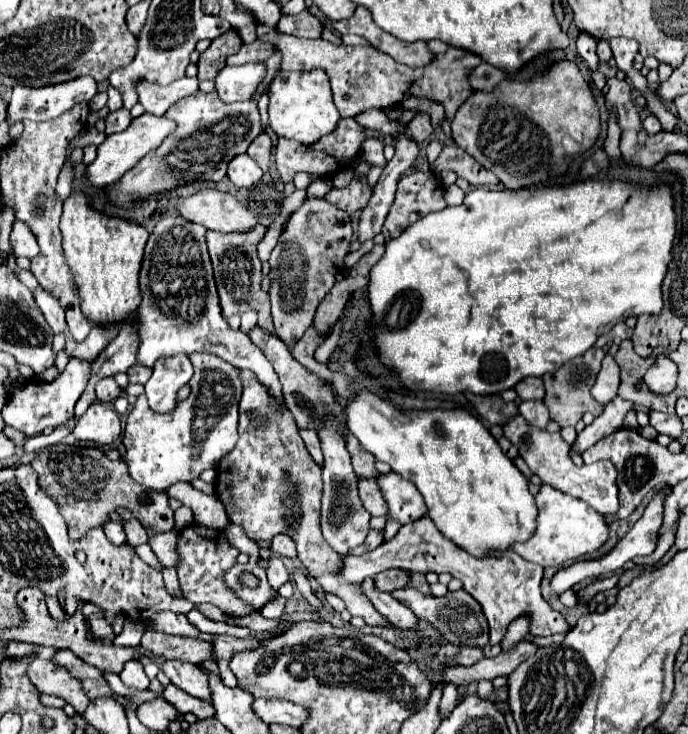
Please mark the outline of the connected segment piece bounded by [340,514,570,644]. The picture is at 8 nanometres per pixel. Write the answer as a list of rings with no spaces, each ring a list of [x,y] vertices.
[[[428,514],[412,524],[402,526],[390,542],[380,544],[376,550],[370,550],[364,556],[342,556],[342,560],[344,568],[340,568],[340,576],[344,576],[344,580],[352,580],[354,584],[390,568],[404,568],[408,572],[422,572],[422,574],[450,572],[454,578],[462,580],[464,590],[480,602],[490,626],[490,644],[498,644],[506,632],[506,626],[522,614],[530,616],[532,622],[530,632],[534,636],[566,634],[570,630],[564,616],[552,610],[540,594],[540,580],[544,572],[542,566],[524,560],[512,550],[476,558],[464,552],[464,548],[460,548],[458,544],[452,544],[452,540],[448,540],[442,532],[438,532]]]

